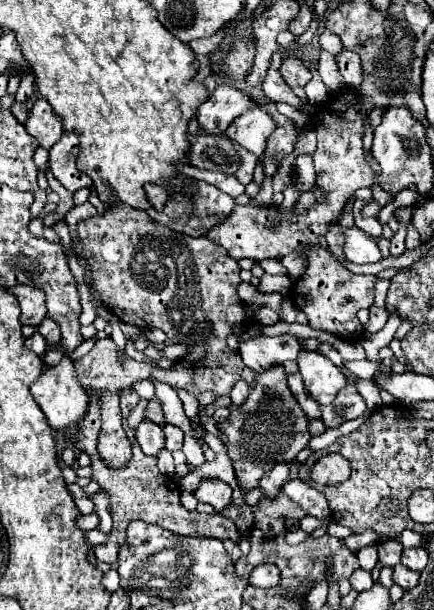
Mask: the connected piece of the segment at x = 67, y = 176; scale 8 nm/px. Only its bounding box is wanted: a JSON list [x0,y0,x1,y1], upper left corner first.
[50,131,92,191]

